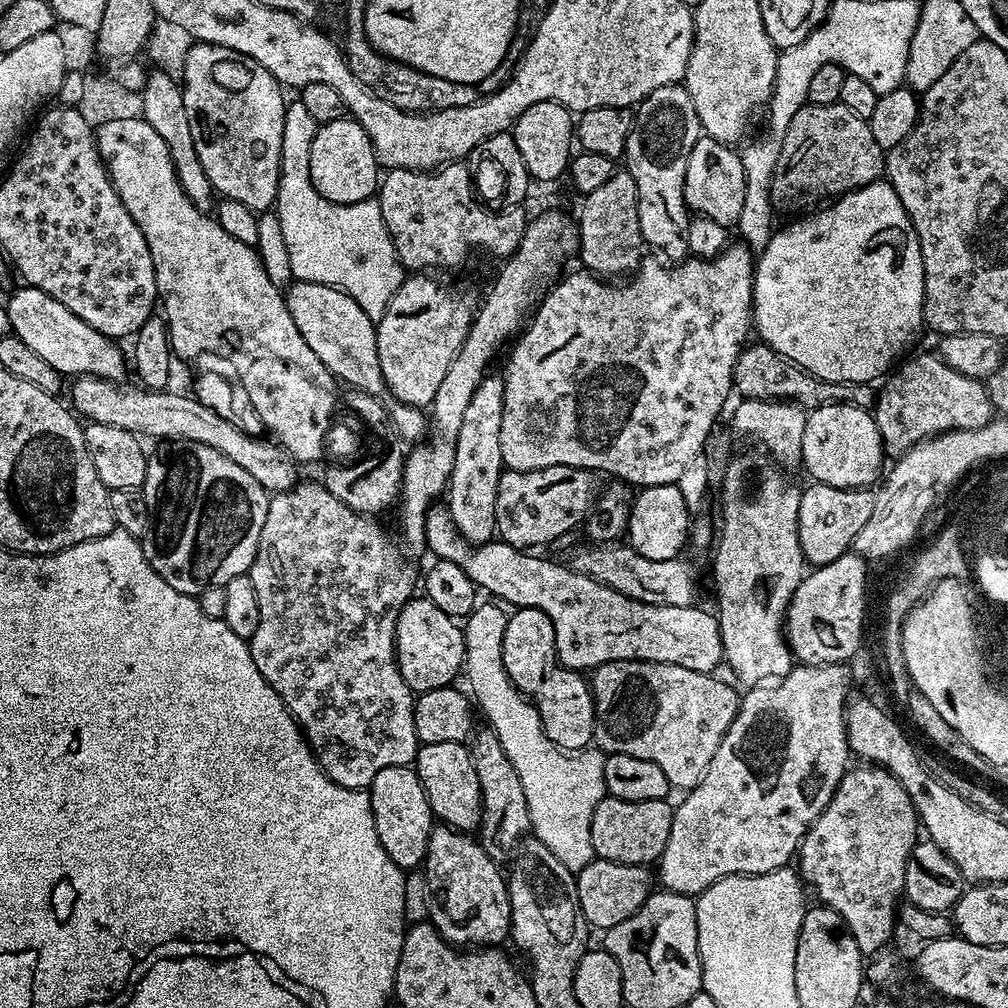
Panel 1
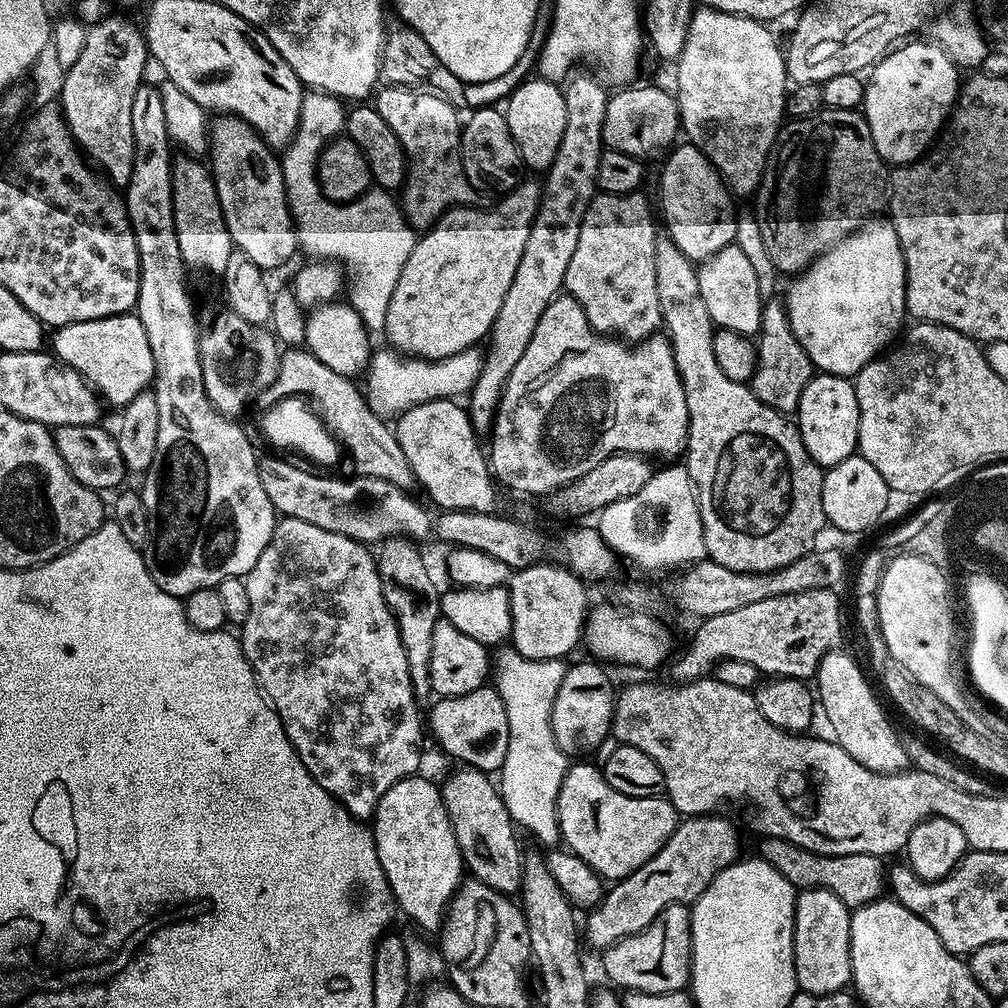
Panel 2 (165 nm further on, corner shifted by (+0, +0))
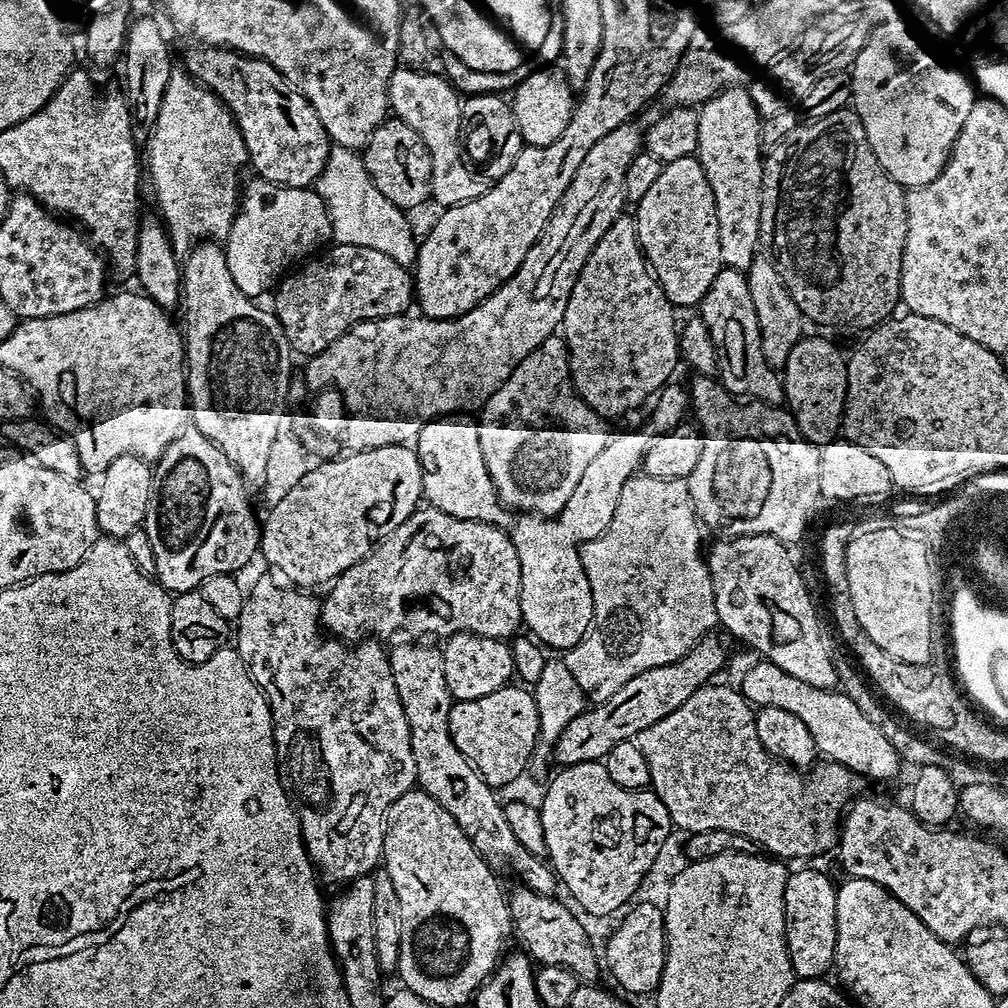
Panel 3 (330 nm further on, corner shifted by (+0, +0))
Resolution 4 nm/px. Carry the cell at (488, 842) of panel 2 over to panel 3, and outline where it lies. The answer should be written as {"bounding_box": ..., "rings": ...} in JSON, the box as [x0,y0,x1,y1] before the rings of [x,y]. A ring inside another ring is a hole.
{"bounding_box":[506,886,598,982],"rings":[[[516,886],[513,892],[507,893],[506,899],[508,901],[508,910],[510,918],[512,919],[512,931],[515,939],[520,939],[523,951],[537,965],[547,966],[550,968],[568,968],[576,977],[584,982],[592,982],[596,977],[596,960],[598,964],[598,952],[592,949],[592,944],[588,941],[588,932],[584,929],[584,924],[563,904],[562,901],[556,900],[552,896],[543,896],[534,890],[525,888],[523,886]]]}

